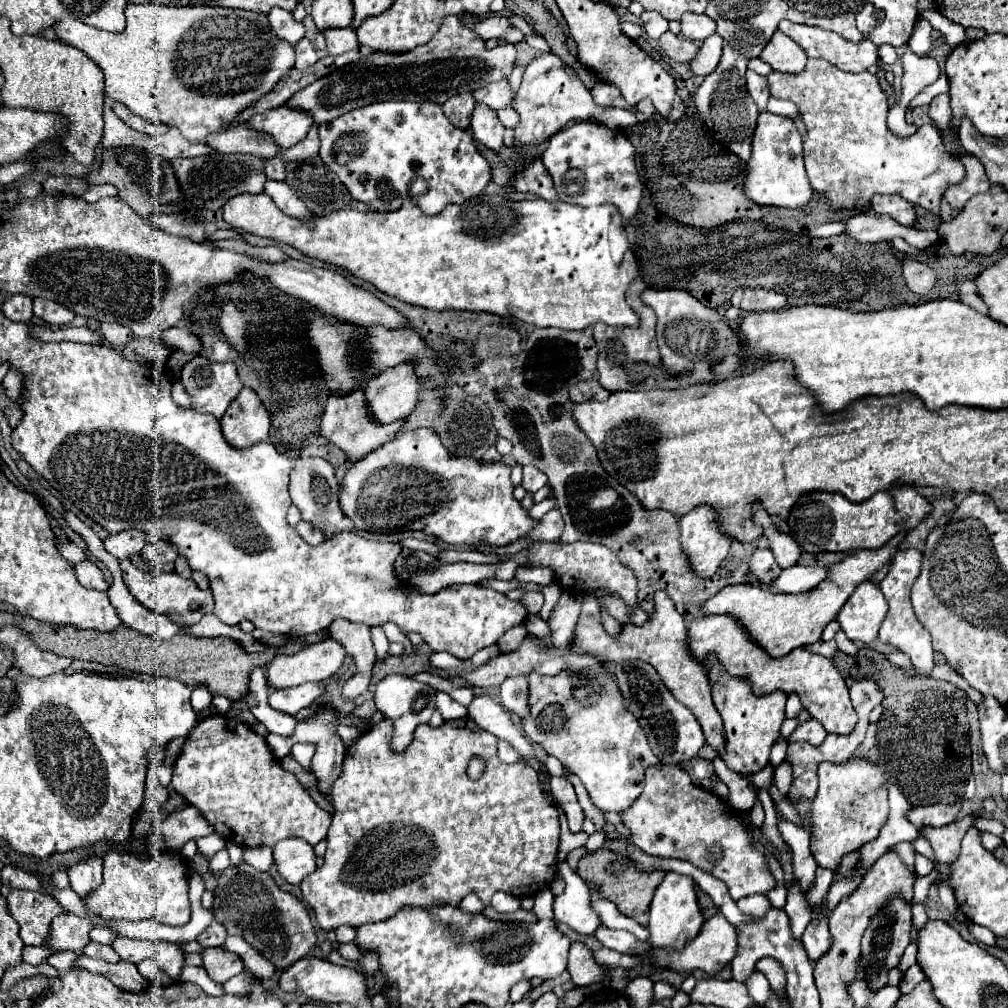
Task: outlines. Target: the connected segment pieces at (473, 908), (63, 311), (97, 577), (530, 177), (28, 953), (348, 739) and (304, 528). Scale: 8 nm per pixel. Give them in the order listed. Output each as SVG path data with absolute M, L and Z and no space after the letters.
M468 894L466 898L464 898L464 902L460 902L460 910L464 910L464 912L470 912L470 914L478 914L478 912L482 912L482 904L478 902L478 898L474 896L474 894Z
M44 298L34 300L34 316L56 326L66 326L74 318L72 310L68 310L66 306L60 306L58 302L44 300Z
M82 562L82 564L76 564L74 568L76 568L76 578L82 586L94 588L94 590L108 590L108 582L96 564Z
M536 158L530 164L526 164L522 170L514 172L512 176L512 188L522 192L528 190L530 194L544 198L544 200L556 200L556 190L552 184L552 176L544 168L542 160Z
M26 946L22 950L22 960L28 964L34 964L34 966L44 962L48 956L50 956L50 952L44 946Z
M338 724L338 736L342 738L342 742L346 744L346 746L350 746L356 738L358 738L358 734L360 734L360 730L356 730L356 728L352 728L352 726L346 726L346 724Z
M300 522L296 526L296 532L308 542L308 544L320 544L324 540L324 532L320 532L320 528L308 524L308 522Z

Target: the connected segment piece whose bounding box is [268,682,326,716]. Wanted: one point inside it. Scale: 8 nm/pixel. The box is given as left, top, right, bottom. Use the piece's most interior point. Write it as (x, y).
(291, 701)

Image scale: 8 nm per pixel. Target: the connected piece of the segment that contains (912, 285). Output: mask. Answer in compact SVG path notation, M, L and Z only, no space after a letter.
M904 258L900 264L902 264L902 276L906 280L906 286L914 294L926 296L936 286L936 272L928 264L916 258Z

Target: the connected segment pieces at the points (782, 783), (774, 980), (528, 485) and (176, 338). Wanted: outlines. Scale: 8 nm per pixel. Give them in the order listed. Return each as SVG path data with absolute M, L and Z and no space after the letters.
M785 760L774 771L774 783L782 795L787 794L792 780L791 764Z
M762 958L756 962L756 970L760 970L762 974L766 974L768 982L770 982L770 988L778 994L778 996L784 996L784 988L786 988L786 972L784 972L784 966L774 960L774 958Z
M524 466L524 478L522 478L522 486L528 492L536 492L542 486L546 486L546 474L542 474L540 470L536 470L534 466Z
M172 326L172 328L166 328L160 332L160 338L168 344L168 346L174 346L174 348L182 348L184 352L194 352L198 354L200 352L200 342L198 338L184 326Z

